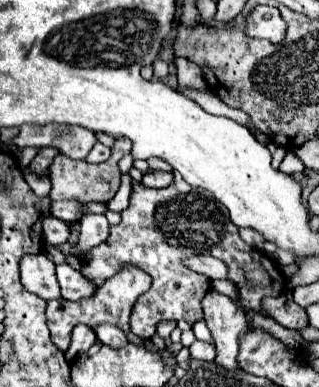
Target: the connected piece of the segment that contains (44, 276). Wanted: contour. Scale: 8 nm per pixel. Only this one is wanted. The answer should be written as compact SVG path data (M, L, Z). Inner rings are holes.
M27 254L21 260L21 284L27 292L37 294L43 300L59 298L59 282L55 276L55 264L41 254Z

